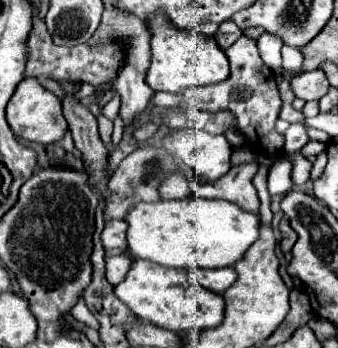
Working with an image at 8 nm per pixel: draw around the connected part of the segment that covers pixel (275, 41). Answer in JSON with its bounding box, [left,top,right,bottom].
[257,32,283,70]

